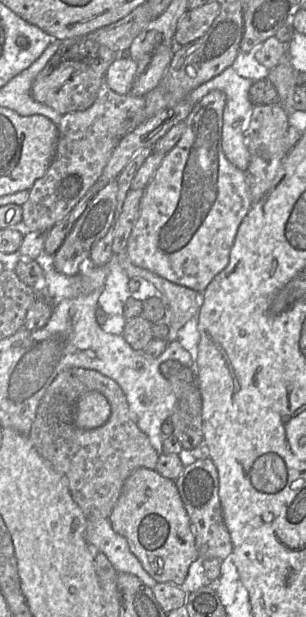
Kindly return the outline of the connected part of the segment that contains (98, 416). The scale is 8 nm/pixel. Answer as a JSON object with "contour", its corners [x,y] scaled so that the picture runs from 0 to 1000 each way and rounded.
{"contour":[[[288,635],[248,652],[242,682],[268,695],[307,695],[350,684],[363,660],[350,647],[320,635]]]}

